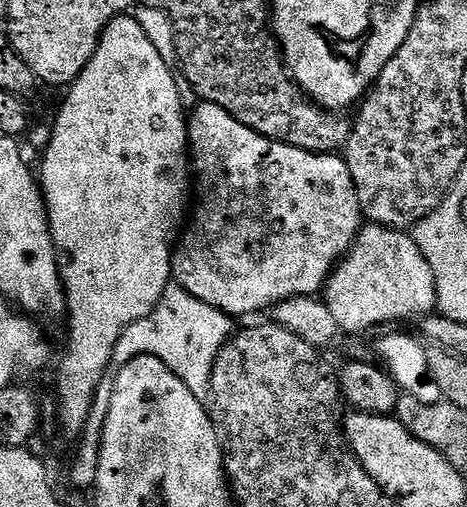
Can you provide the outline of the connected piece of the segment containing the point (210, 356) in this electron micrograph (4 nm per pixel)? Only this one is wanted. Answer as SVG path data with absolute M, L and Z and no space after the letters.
M171 285L159 298L152 314L138 319L133 326L127 326L123 330L115 343L111 359L120 367L137 358L149 356L170 371L176 379L180 379L188 391L206 392L219 350L233 334L231 323L232 320L223 312L213 310L197 297L191 296L183 287Z

